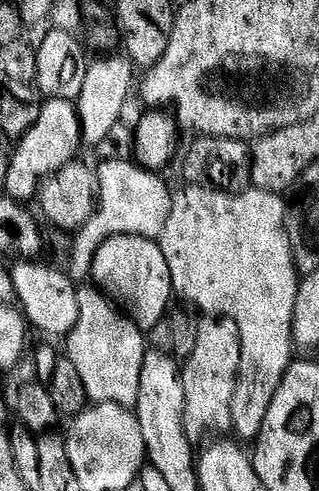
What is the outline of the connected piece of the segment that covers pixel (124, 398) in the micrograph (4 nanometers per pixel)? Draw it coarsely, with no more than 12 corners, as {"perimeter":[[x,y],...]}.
{"perimeter":[[76,292],[66,356],[89,403],[135,407],[145,331]]}

